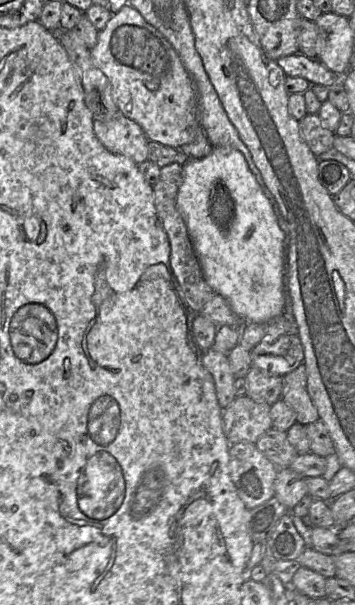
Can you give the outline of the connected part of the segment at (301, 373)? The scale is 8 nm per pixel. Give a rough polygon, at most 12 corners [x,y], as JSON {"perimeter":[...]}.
{"perimeter":[[303,363],[283,377],[281,398],[298,423],[320,420]]}

